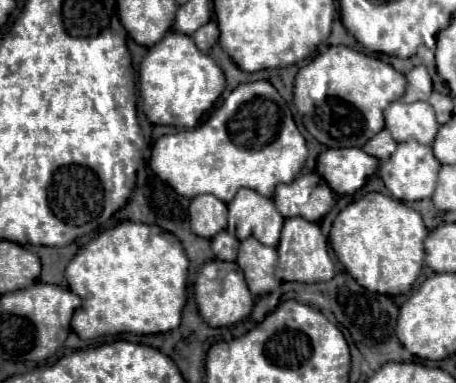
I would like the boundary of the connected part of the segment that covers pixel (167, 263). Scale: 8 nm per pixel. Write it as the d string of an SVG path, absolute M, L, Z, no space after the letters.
M121 222L111 230L105 230L83 246L65 270L69 288L83 300L77 314L73 314L71 328L83 340L91 340L105 334L161 334L179 326L181 310L185 306L185 282L187 282L187 256L173 238L171 232L165 232L157 224L143 222Z

